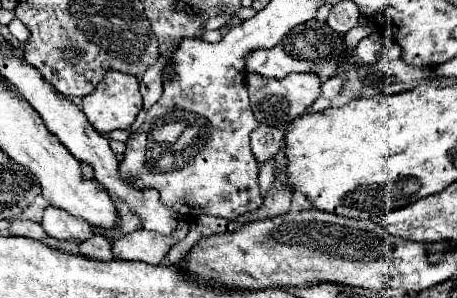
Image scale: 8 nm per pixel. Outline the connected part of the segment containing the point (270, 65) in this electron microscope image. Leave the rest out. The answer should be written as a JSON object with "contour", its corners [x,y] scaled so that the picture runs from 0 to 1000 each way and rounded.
{"contour":[[[676,67],[672,81],[654,81],[637,107],[628,107],[624,134],[611,141],[602,161],[567,168],[540,188],[540,235],[602,268],[615,268],[641,242],[681,242],[694,248],[702,275],[716,275],[720,262],[746,255],[759,235],[768,181],[772,174],[759,161],[755,128],[742,107],[729,107],[716,74]]]}

